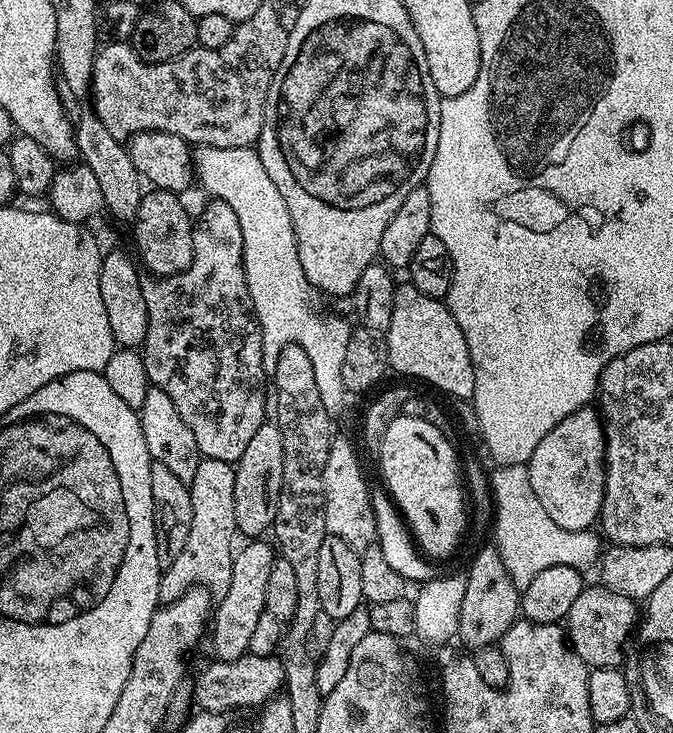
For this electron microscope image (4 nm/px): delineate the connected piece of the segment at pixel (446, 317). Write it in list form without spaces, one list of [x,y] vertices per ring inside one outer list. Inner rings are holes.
[[[404,282],[394,294],[394,314],[386,333],[388,362],[393,373],[413,376],[448,396],[457,396],[464,402],[471,401],[474,394],[474,366],[470,362],[470,350],[454,314],[450,314],[444,300],[422,294],[412,283]]]

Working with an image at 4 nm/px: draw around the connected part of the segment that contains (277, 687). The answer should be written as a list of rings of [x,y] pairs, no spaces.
[[[251,654],[237,660],[213,659],[200,672],[194,688],[194,700],[205,712],[229,714],[235,708],[246,708],[257,704],[263,706],[284,688],[284,666],[279,655],[253,656]]]

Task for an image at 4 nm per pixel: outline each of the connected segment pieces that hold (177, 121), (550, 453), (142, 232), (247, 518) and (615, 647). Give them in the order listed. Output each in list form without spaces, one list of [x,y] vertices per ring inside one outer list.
[[[262,2],[250,18],[233,27],[230,42],[221,48],[197,46],[173,60],[147,64],[133,50],[131,43],[105,43],[93,60],[90,108],[114,139],[121,142],[131,140],[139,132],[165,132],[188,141],[192,146],[251,148],[262,134],[272,74],[278,70],[286,54],[287,41],[288,28],[280,18],[277,5]]]
[[[589,406],[558,422],[534,446],[527,468],[534,493],[555,525],[568,531],[591,529],[600,519],[604,497],[604,432],[599,413]]]
[[[148,190],[143,193],[141,205],[130,224],[132,236],[136,239],[136,252],[139,263],[148,267],[153,277],[173,276],[186,270],[194,254],[194,238],[192,237],[193,217],[188,217],[179,195],[174,192]]]
[[[275,422],[258,426],[258,431],[250,438],[240,460],[234,464],[234,518],[236,531],[244,538],[260,538],[271,529],[278,514],[278,498],[282,494],[282,430]]]
[[[586,586],[582,594],[570,606],[566,617],[568,643],[582,658],[582,662],[593,668],[620,668],[626,659],[623,648],[628,644],[628,635],[633,635],[638,624],[638,604],[628,596],[612,592],[603,586]]]

